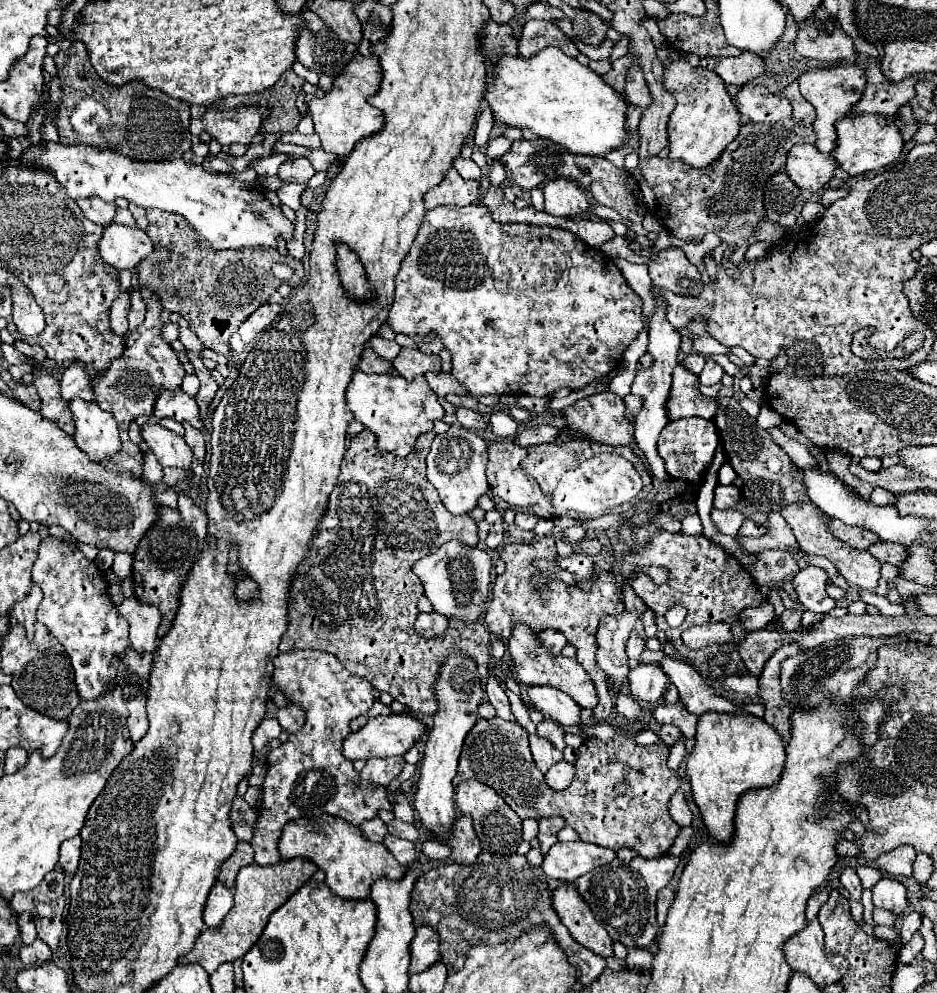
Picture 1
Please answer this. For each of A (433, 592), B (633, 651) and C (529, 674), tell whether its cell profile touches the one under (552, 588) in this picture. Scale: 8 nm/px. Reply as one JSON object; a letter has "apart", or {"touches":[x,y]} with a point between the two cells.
{"A":{"touches":[486,605]},"B":"apart","C":{"touches":[590,678]}}

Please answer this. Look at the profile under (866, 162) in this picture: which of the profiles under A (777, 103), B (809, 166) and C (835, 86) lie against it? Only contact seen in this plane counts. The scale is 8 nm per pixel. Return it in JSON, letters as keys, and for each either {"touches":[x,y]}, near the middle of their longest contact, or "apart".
{"A":"apart","B":{"touches":[834,159]},"C":{"touches":[835,132]}}

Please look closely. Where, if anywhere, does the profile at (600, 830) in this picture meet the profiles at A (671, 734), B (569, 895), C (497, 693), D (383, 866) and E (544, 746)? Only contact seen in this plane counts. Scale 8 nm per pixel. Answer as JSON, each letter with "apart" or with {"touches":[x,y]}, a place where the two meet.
{"A":{"touches":[663,744]},"B":"apart","C":{"touches":[503,718]},"D":"apart","E":{"touches":[533,758]}}

